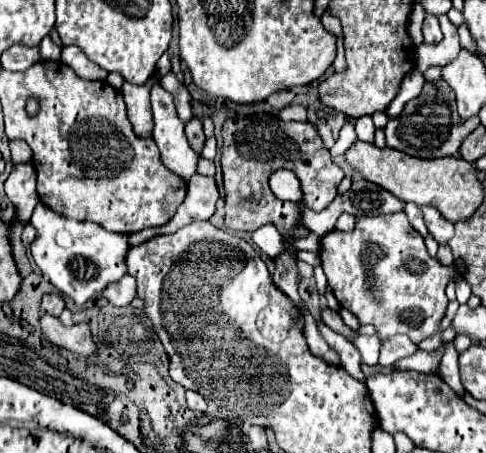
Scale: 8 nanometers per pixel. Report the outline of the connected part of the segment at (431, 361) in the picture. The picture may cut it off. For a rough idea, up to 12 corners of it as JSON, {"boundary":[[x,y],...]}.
{"boundary":[[445,344],[435,352],[417,350],[413,356],[399,360],[395,370],[409,366],[419,372],[439,368]]}

